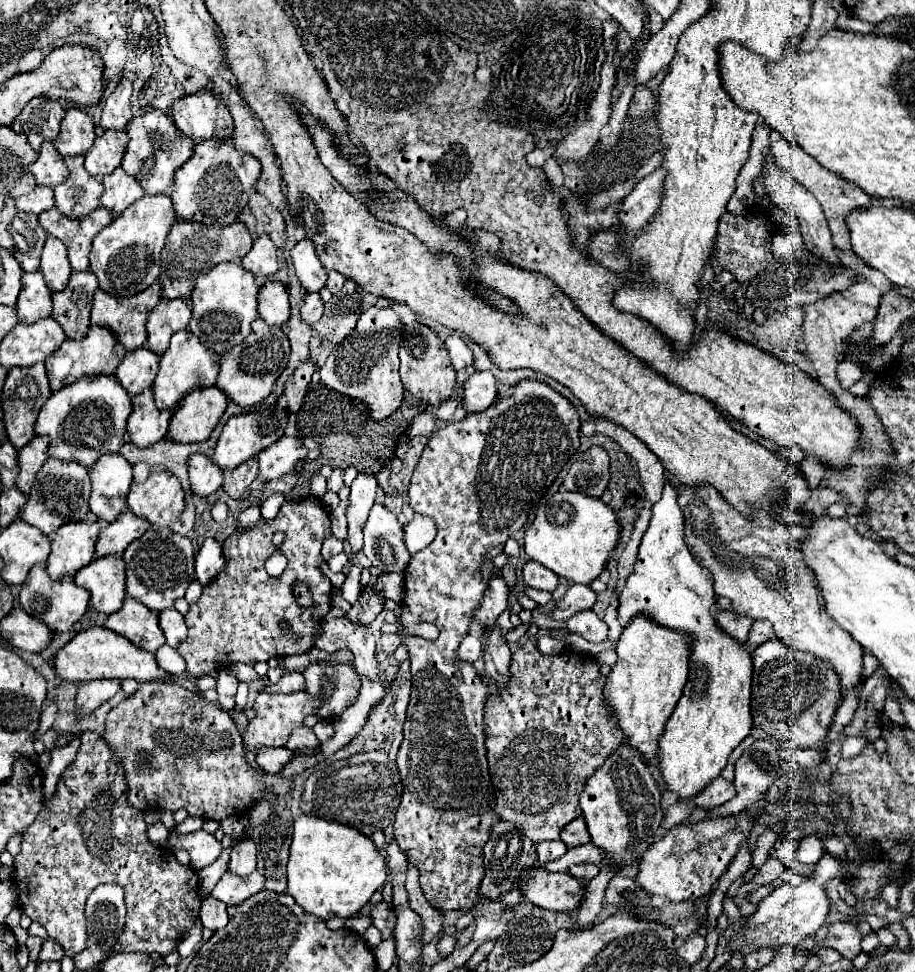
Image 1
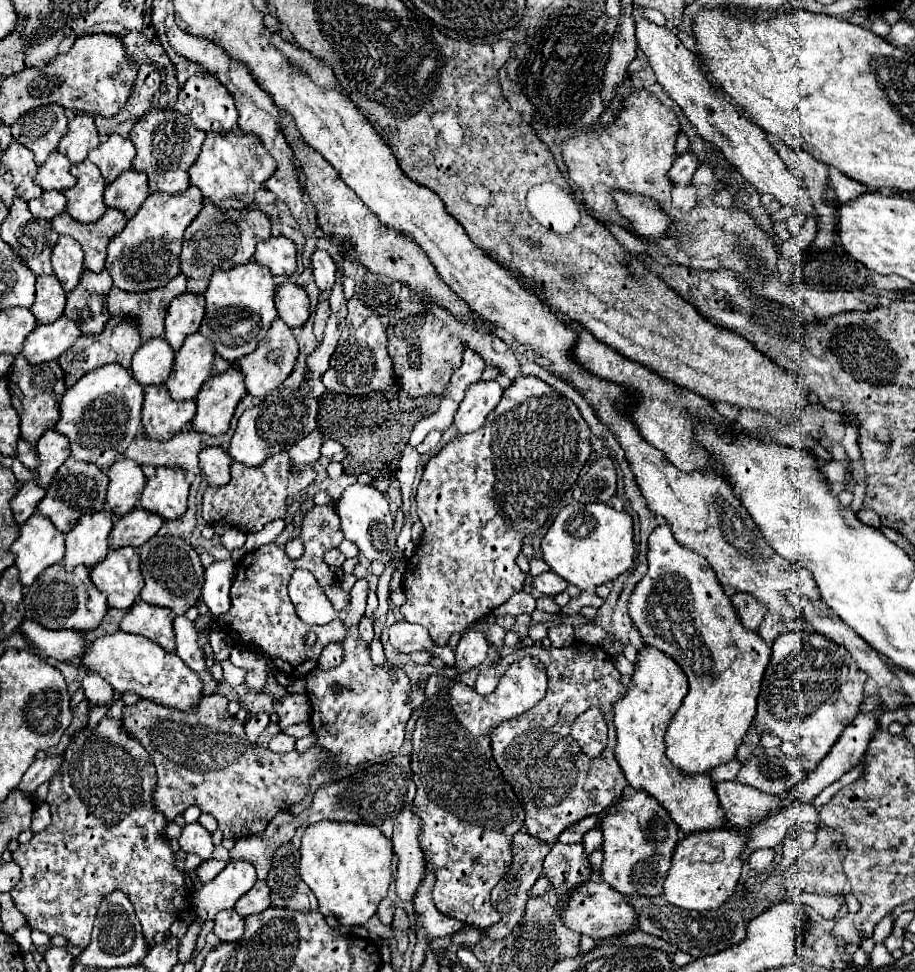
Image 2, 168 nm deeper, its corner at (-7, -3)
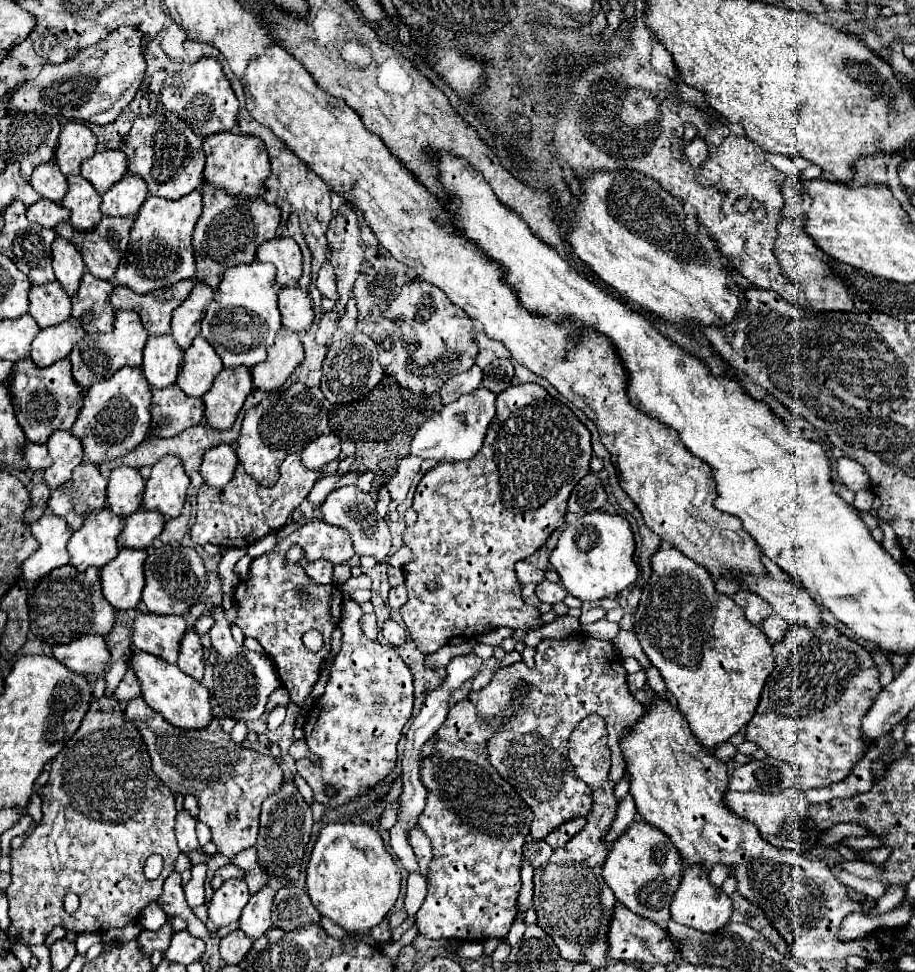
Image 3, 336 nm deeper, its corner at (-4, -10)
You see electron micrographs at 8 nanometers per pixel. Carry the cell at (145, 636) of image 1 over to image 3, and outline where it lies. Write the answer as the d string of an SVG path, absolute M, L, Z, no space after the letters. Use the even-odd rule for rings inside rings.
M139 611L131 629L131 645L139 651L163 657L167 663L175 663L179 655L179 639L185 629L187 623L183 617L163 617Z

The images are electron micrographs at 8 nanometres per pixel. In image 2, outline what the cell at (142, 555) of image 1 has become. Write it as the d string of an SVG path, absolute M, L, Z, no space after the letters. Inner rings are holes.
M154 536L140 548L140 558L146 582L140 592L140 598L144 602L170 608L174 614L186 614L186 610L198 602L198 598L202 596L204 568L200 564L198 552L190 544L174 536Z

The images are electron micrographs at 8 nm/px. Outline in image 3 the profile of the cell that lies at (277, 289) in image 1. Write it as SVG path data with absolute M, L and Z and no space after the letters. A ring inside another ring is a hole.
M283 287L279 291L279 311L281 323L295 333L307 331L313 323L311 297L297 287Z

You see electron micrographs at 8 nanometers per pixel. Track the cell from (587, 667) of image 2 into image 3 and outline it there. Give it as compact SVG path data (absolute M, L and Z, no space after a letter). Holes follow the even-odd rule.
M581 635L581 637L561 639L561 641L557 641L557 639L541 641L537 645L533 667L527 667L525 663L513 663L509 667L497 669L487 687L469 693L469 701L475 703L479 715L491 719L491 717L503 713L503 709L507 707L507 699L511 695L511 683L515 683L515 679L527 679L527 683L531 683L531 699L527 699L527 707L523 707L523 711L519 711L519 715L515 715L507 723L507 727L503 727L495 737L491 737L487 741L487 751L489 751L489 761L497 769L497 773L509 785L513 785L513 789L521 795L521 799L533 811L535 819L531 825L531 837L545 839L551 831L555 831L565 821L575 819L575 817L587 817L593 809L593 791L587 783L579 781L579 777L575 775L573 765L567 757L567 739L569 739L573 727L583 717L587 717L591 713L601 713L601 717L607 723L609 749L613 753L613 765L609 771L609 779L613 783L619 783L625 773L623 753L619 751L619 739L621 739L623 731L627 727L631 727L631 723L635 723L635 719L639 719L639 715L643 715L643 705L635 697L631 697L631 693L627 689L627 671L623 669L619 657L615 655L613 645L609 641L601 641L601 639L593 639L593 637Z

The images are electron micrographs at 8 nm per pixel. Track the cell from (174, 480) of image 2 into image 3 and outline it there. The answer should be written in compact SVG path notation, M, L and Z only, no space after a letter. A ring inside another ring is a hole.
M165 455L151 467L151 477L143 493L143 509L159 511L165 519L179 517L185 503L187 487L189 477L183 471L181 459Z

